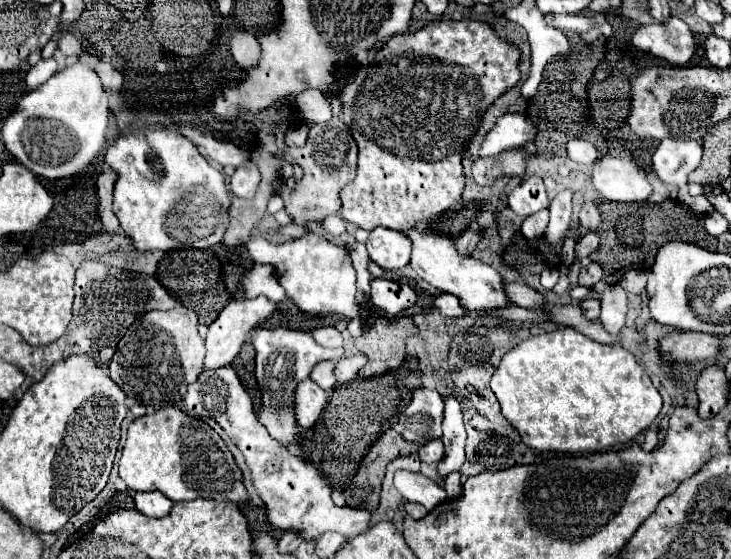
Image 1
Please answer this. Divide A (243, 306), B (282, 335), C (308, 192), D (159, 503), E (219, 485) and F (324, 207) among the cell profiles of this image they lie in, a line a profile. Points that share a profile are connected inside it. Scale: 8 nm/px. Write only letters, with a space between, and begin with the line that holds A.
A
B
C F
D
E

